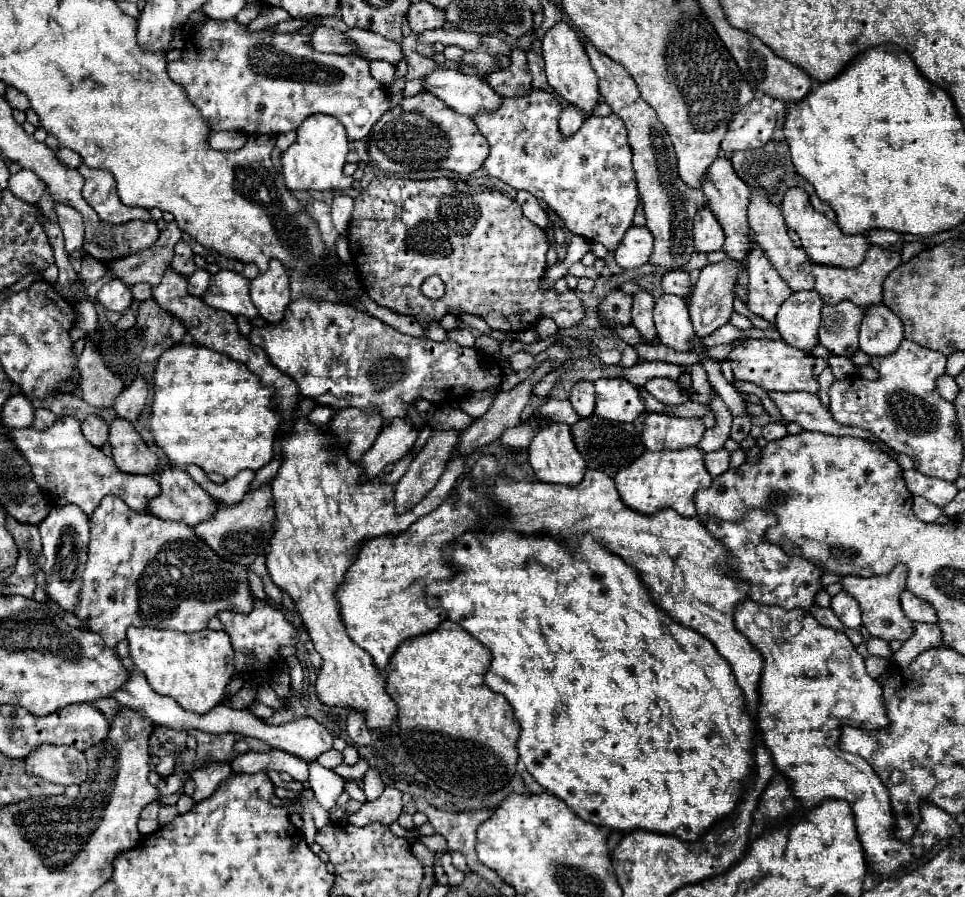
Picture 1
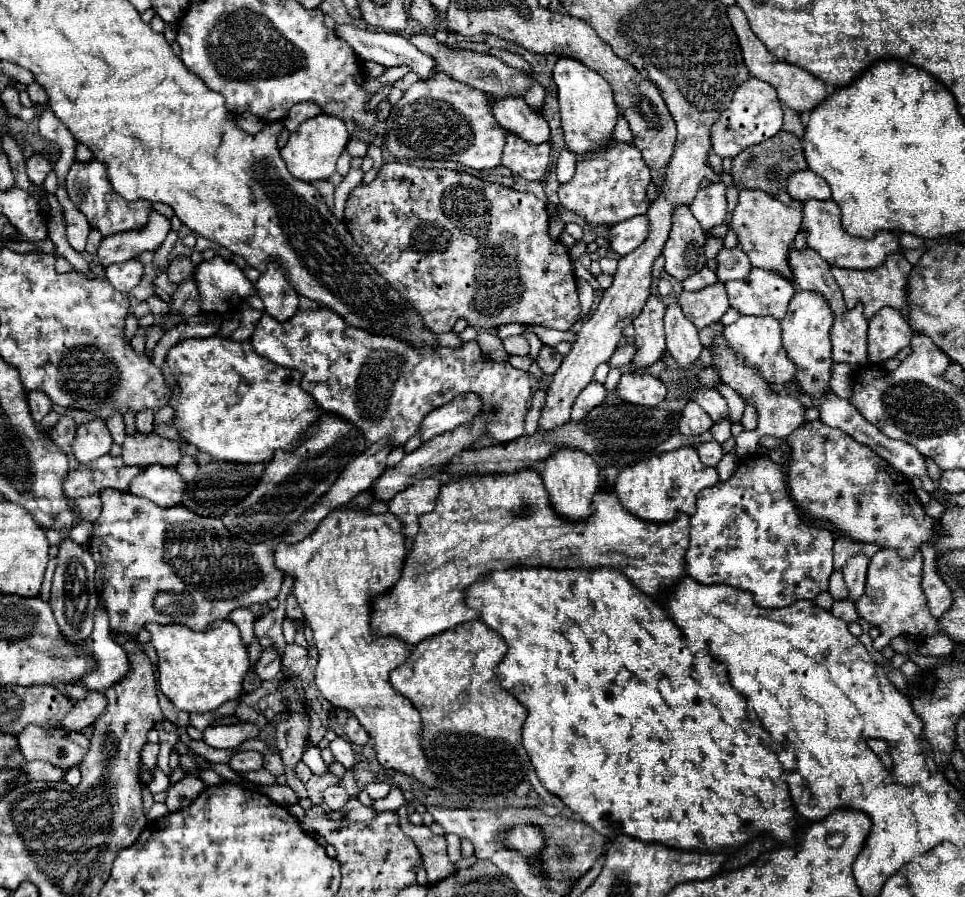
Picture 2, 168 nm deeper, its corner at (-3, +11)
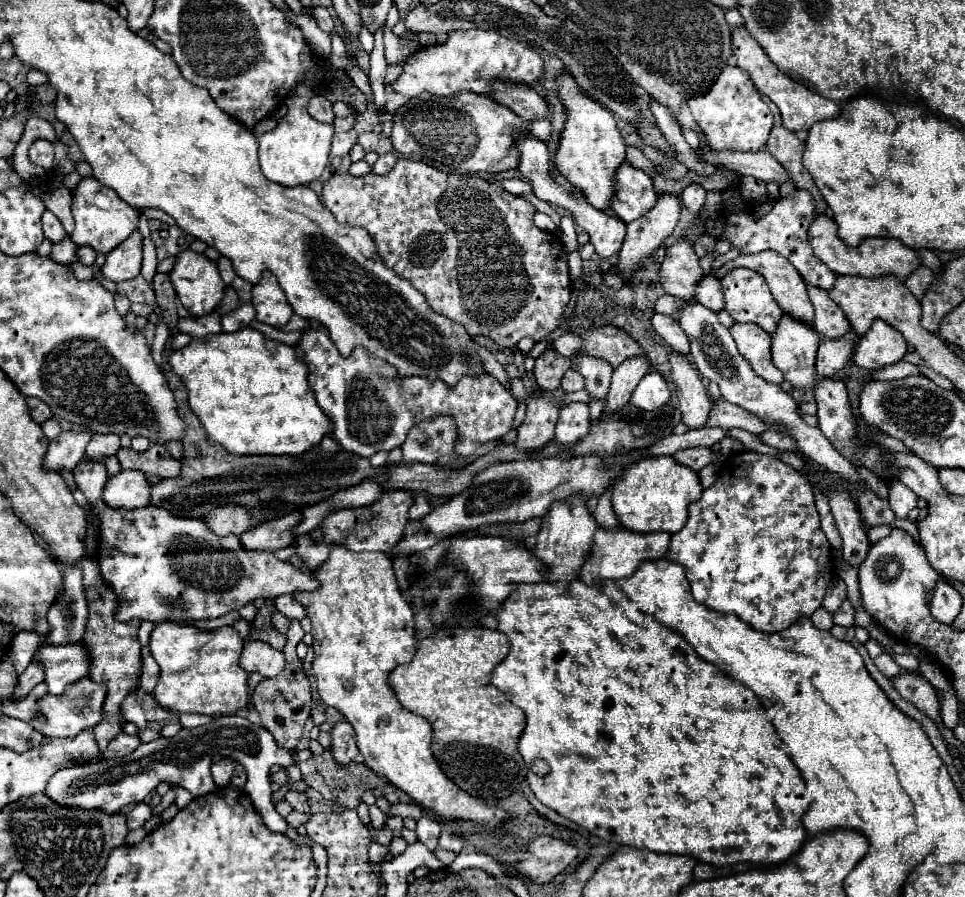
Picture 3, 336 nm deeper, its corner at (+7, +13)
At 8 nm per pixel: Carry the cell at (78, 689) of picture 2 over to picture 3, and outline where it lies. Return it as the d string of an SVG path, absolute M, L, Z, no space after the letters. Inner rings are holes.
M38 685L36 689L32 689L32 693L26 697L26 699L22 699L20 703L12 703L10 705L10 701L8 699L2 699L2 713L4 715L10 715L10 717L18 717L18 719L22 719L22 721L32 721L34 719L34 713L36 713L36 699L40 697L40 695L44 695L46 693L46 685Z

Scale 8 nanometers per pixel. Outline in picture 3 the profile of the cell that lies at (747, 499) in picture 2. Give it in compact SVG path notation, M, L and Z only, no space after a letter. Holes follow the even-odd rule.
M742 451L722 467L726 469L720 471L718 481L704 489L700 501L690 505L684 529L670 537L666 559L684 565L686 579L698 603L718 613L734 613L764 633L776 633L820 609L830 585L826 573L830 571L830 581L834 579L832 549L820 529L812 487L802 473L770 455Z

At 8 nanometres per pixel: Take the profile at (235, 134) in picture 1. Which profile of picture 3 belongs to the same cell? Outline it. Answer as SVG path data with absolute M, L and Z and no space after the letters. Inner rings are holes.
M328 61L320 65L320 69L312 69L310 77L298 85L288 96L285 104L288 113L280 123L276 125L274 131L264 133L258 137L260 145L260 171L268 181L286 185L286 187L296 187L296 185L308 185L314 179L322 175L322 171L328 165L328 153L330 153L330 143L334 137L334 127L328 123L314 121L308 111L306 111L306 101L320 91L320 85L324 81L324 71L328 69Z

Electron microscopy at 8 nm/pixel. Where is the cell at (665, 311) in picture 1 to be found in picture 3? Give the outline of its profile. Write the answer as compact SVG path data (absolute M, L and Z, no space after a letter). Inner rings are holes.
M672 351L668 361L672 365L670 375L676 385L676 397L680 401L682 423L688 429L702 429L708 421L708 413L712 411L712 399L708 397L704 381L692 369L692 365L686 361L684 355Z

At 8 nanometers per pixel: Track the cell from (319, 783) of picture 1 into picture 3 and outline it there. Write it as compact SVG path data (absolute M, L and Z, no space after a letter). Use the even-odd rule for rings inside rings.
M238 715L216 717L208 725L196 729L182 729L170 739L156 739L152 743L144 743L128 757L102 759L60 769L50 777L44 793L58 805L72 809L100 809L102 813L118 813L130 803L142 803L150 795L150 791L158 787L158 783L178 785L188 789L194 797L200 797L212 793L210 765L214 755L232 757L244 765L248 773L248 783L244 791L248 793L254 809L264 817L264 825L268 825L268 829L284 833L288 829L288 823L282 815L276 813L272 805L270 769L276 765L294 765L292 751L280 747L264 727L252 725L246 717Z

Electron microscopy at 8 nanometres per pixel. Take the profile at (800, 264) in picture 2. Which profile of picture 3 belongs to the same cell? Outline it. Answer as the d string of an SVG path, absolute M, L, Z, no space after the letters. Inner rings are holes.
M808 287L808 295L816 309L816 331L822 335L822 339L840 339L842 335L848 335L852 325L844 317L842 309L830 301L828 293Z

